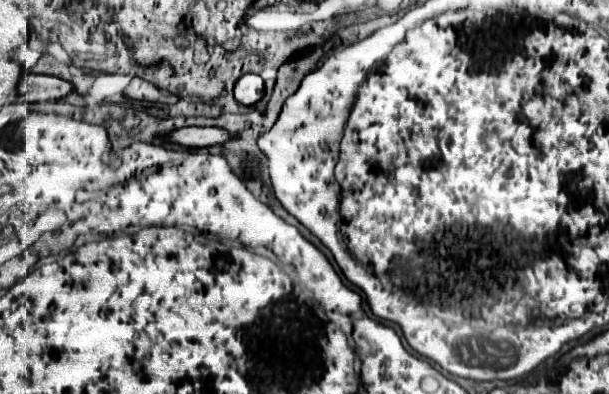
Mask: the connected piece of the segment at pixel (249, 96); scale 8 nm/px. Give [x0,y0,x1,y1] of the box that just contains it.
[235,74,265,106]

